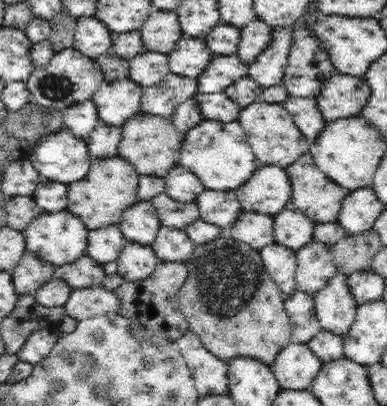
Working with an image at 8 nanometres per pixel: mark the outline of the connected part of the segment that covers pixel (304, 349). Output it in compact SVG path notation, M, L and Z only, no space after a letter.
M291 341L276 355L273 372L281 390L307 390L322 364L306 343Z

